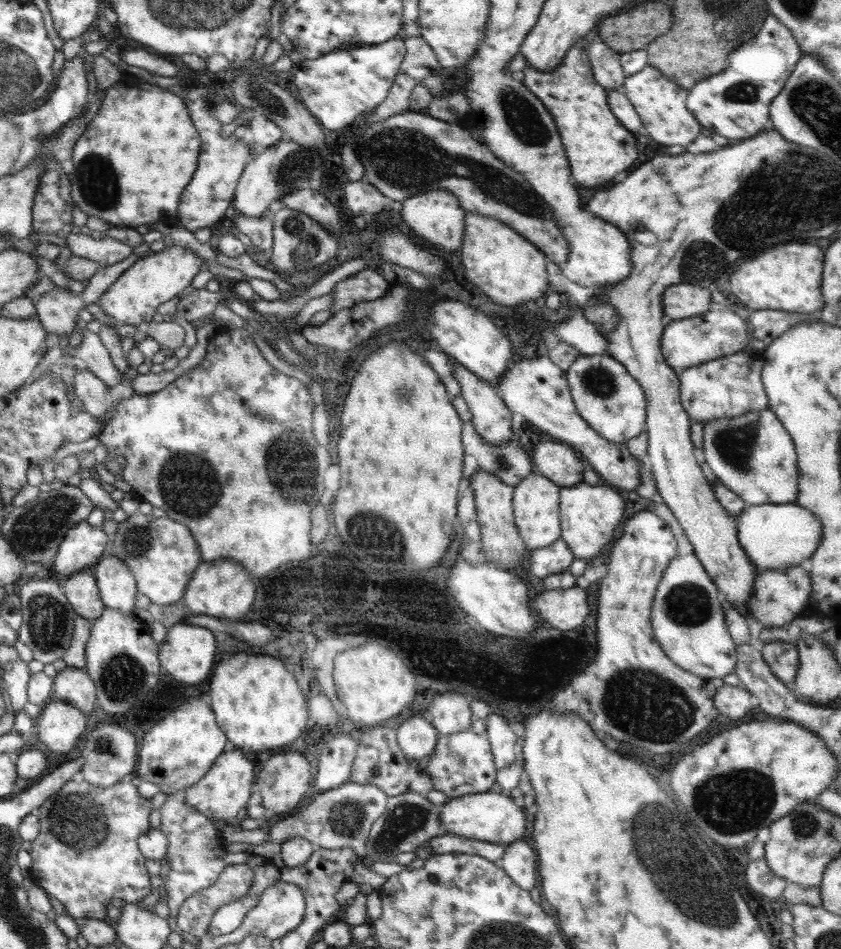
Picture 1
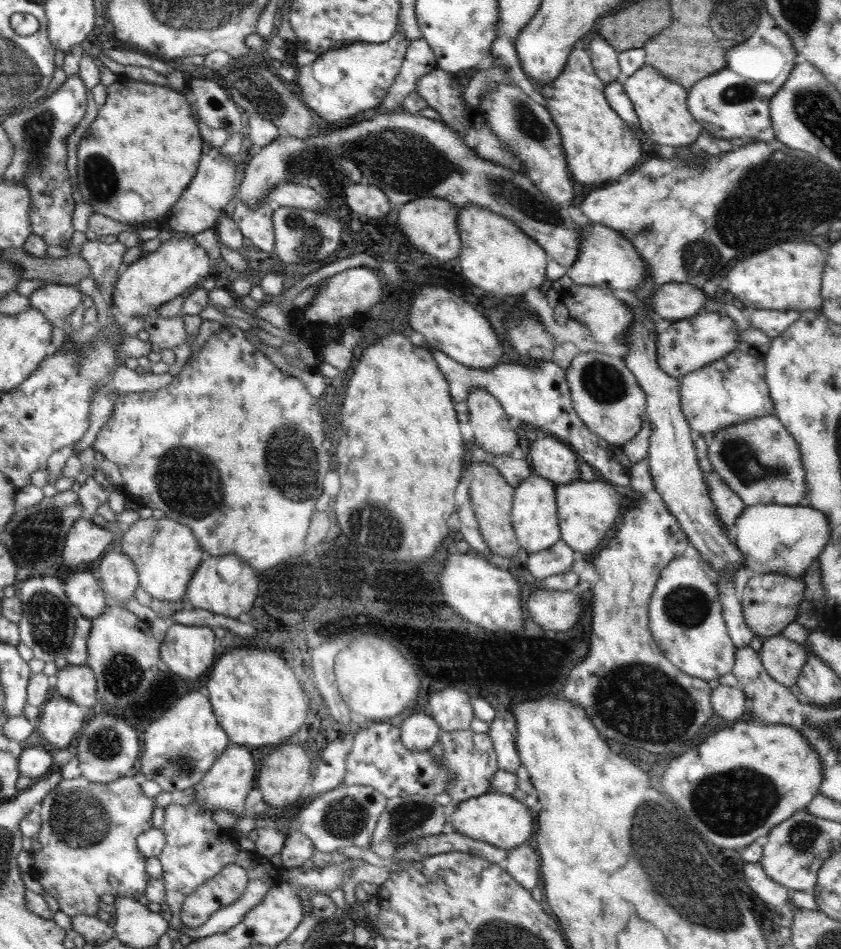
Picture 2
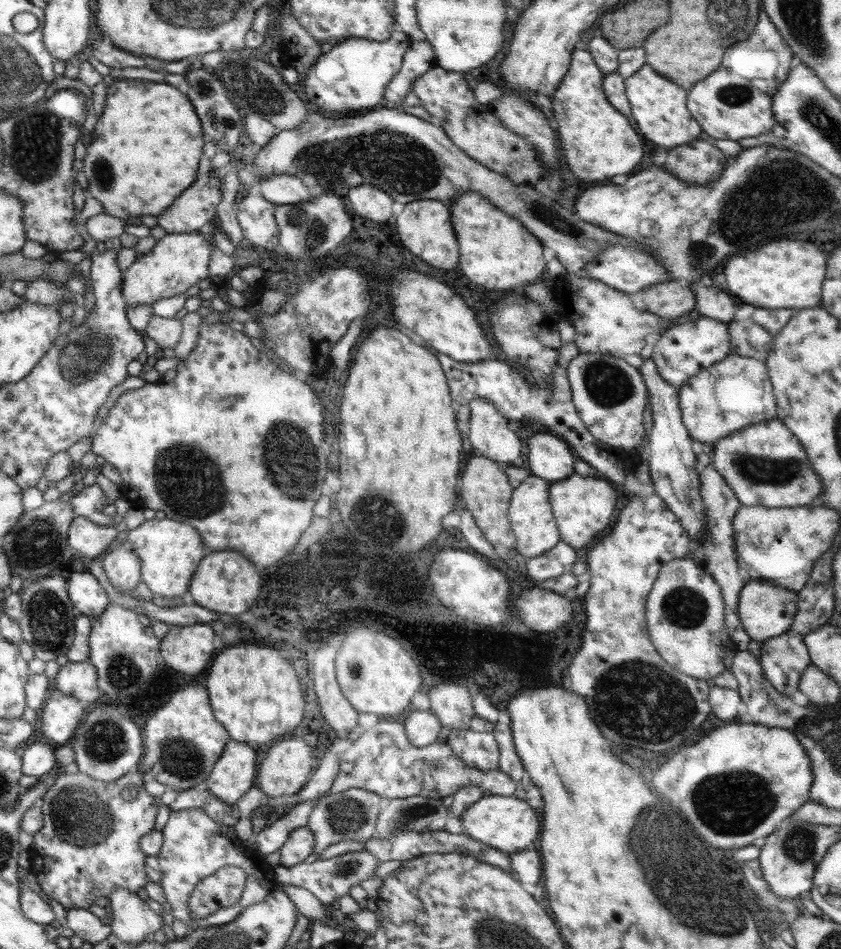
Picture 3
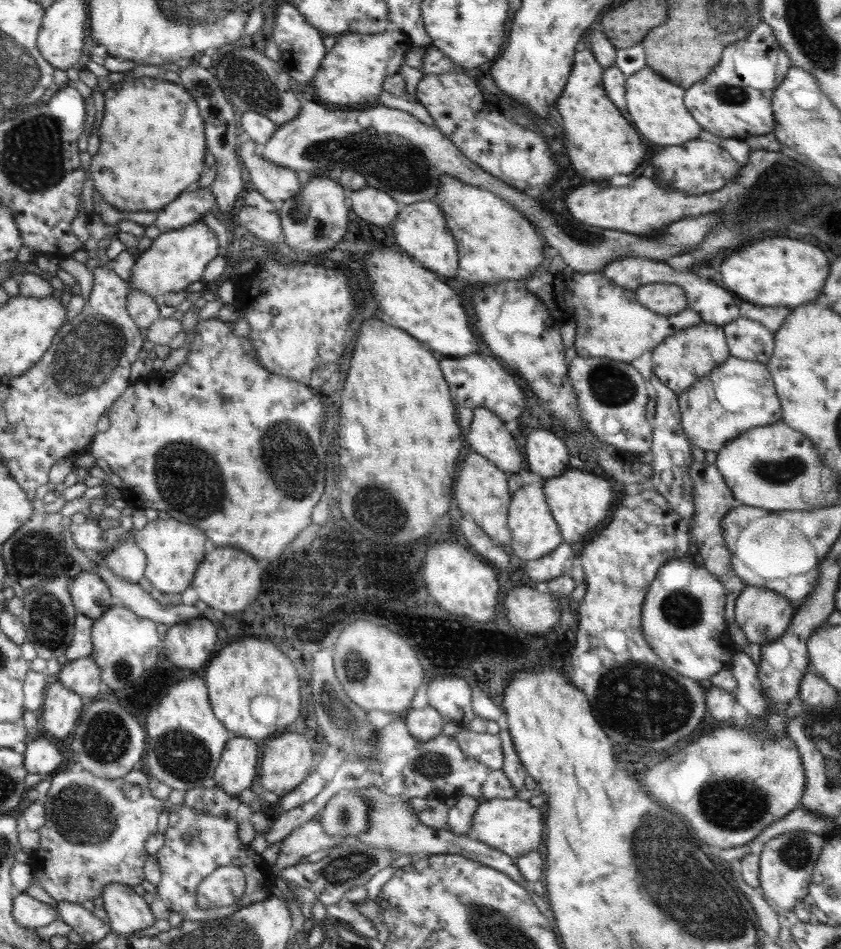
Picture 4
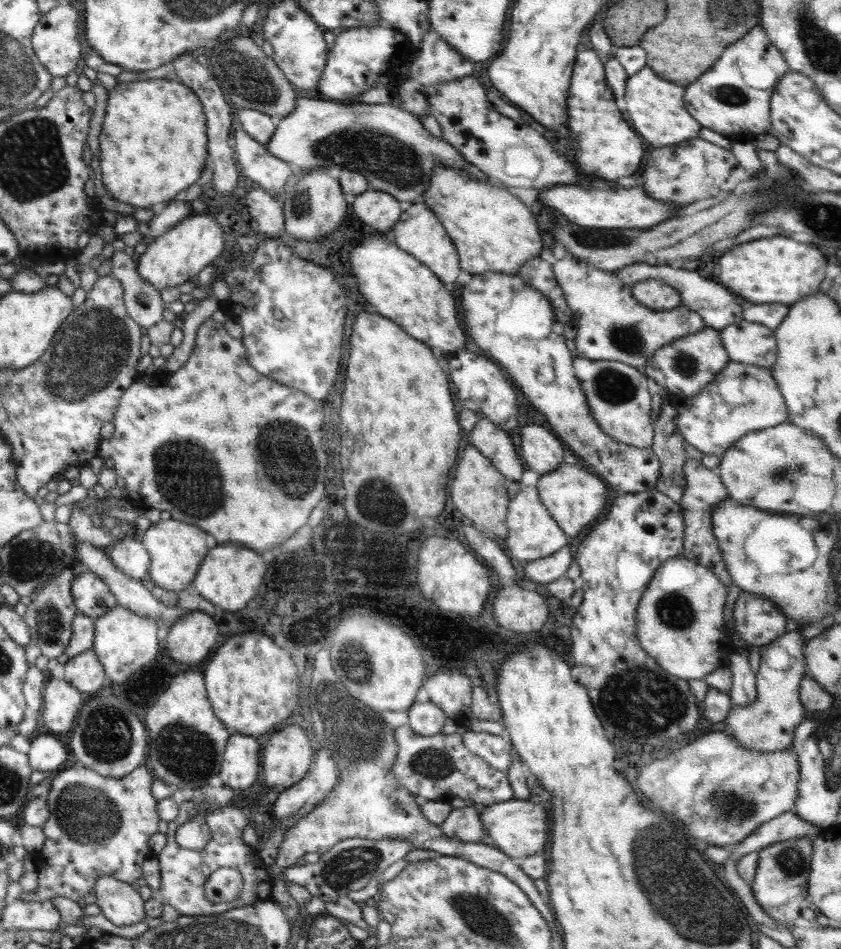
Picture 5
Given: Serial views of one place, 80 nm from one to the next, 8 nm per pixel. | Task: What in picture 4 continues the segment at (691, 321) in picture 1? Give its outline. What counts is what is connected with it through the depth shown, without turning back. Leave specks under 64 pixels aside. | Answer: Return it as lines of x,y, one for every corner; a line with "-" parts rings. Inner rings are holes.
701,321
696,326
677,330
653,348
651,372
655,373
662,384
678,394
688,390
703,376
710,374
710,371
724,362
729,355
724,327

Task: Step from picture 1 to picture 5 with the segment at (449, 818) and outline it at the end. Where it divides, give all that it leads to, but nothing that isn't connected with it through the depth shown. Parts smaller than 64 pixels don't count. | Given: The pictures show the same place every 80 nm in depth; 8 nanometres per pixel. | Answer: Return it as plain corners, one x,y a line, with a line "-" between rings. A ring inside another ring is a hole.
516,798
481,808
480,822
497,848
515,861
521,861
522,858
536,853
542,854
548,834
552,831
550,813
545,807

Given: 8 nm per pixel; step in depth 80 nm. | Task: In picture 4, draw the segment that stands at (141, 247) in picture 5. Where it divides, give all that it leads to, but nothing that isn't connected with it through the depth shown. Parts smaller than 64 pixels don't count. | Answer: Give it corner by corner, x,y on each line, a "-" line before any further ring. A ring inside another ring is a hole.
210,188
182,192
180,198
175,198
158,211
153,224
161,233
181,229
190,223
202,221
204,214
209,210
213,212
216,206
215,196

